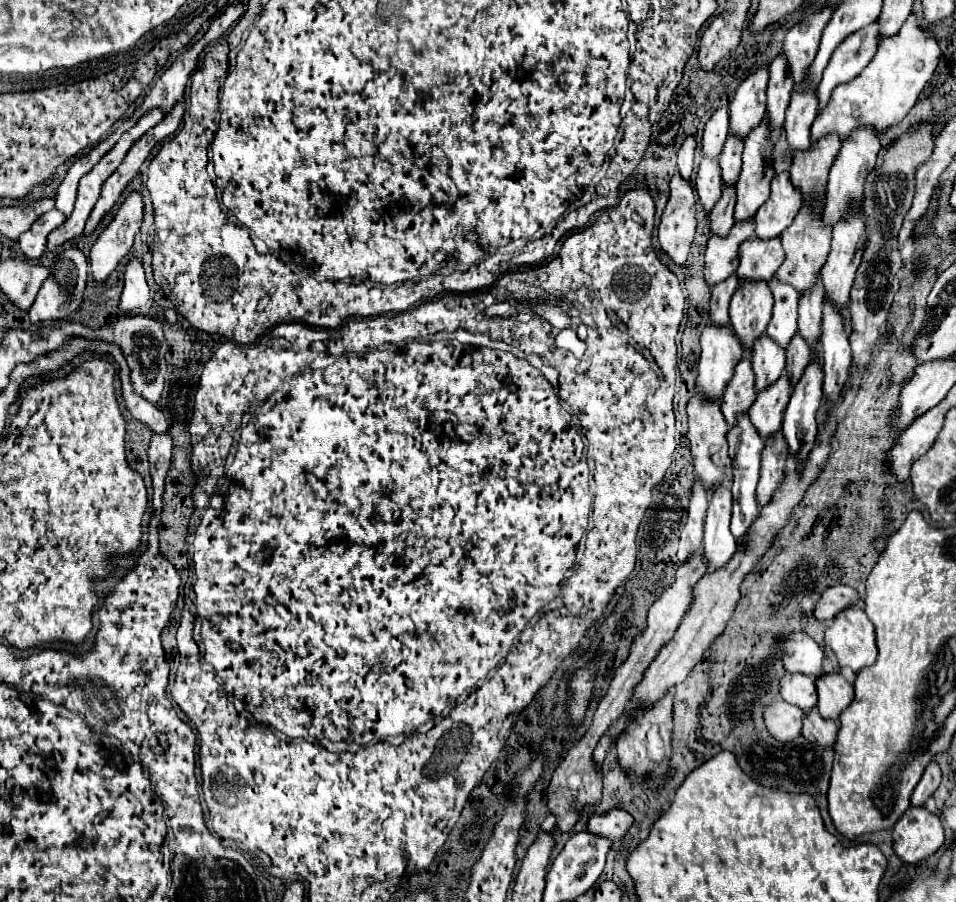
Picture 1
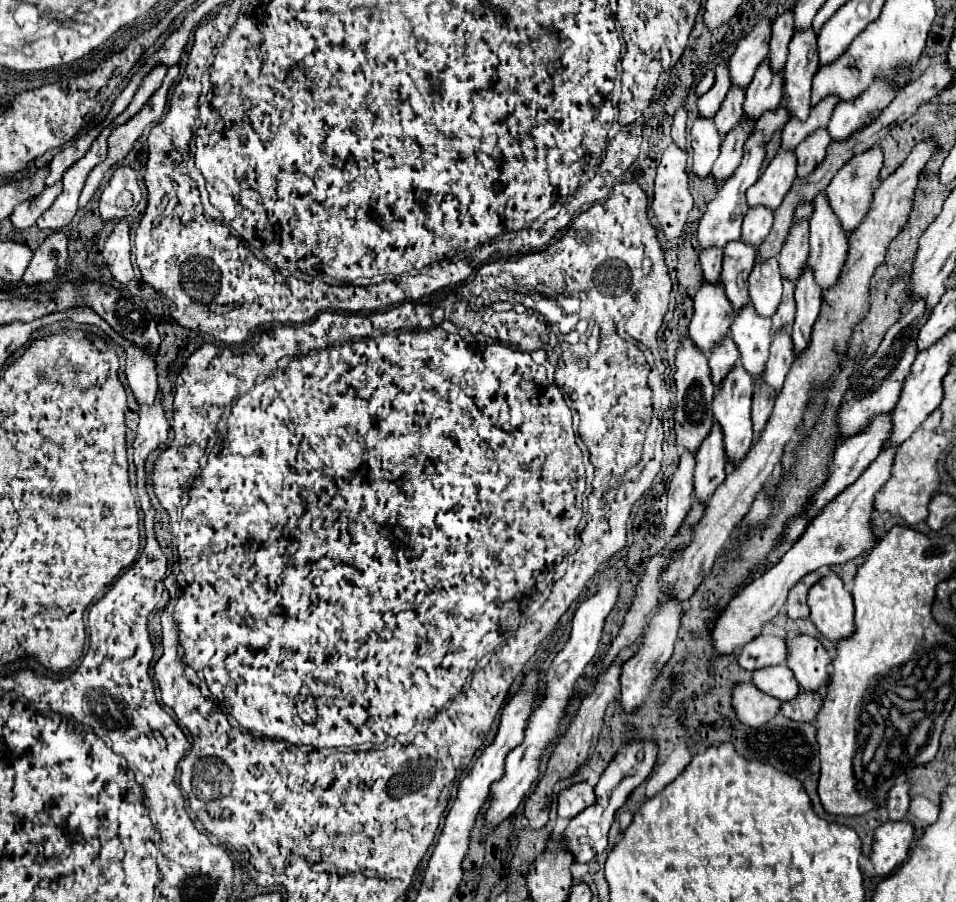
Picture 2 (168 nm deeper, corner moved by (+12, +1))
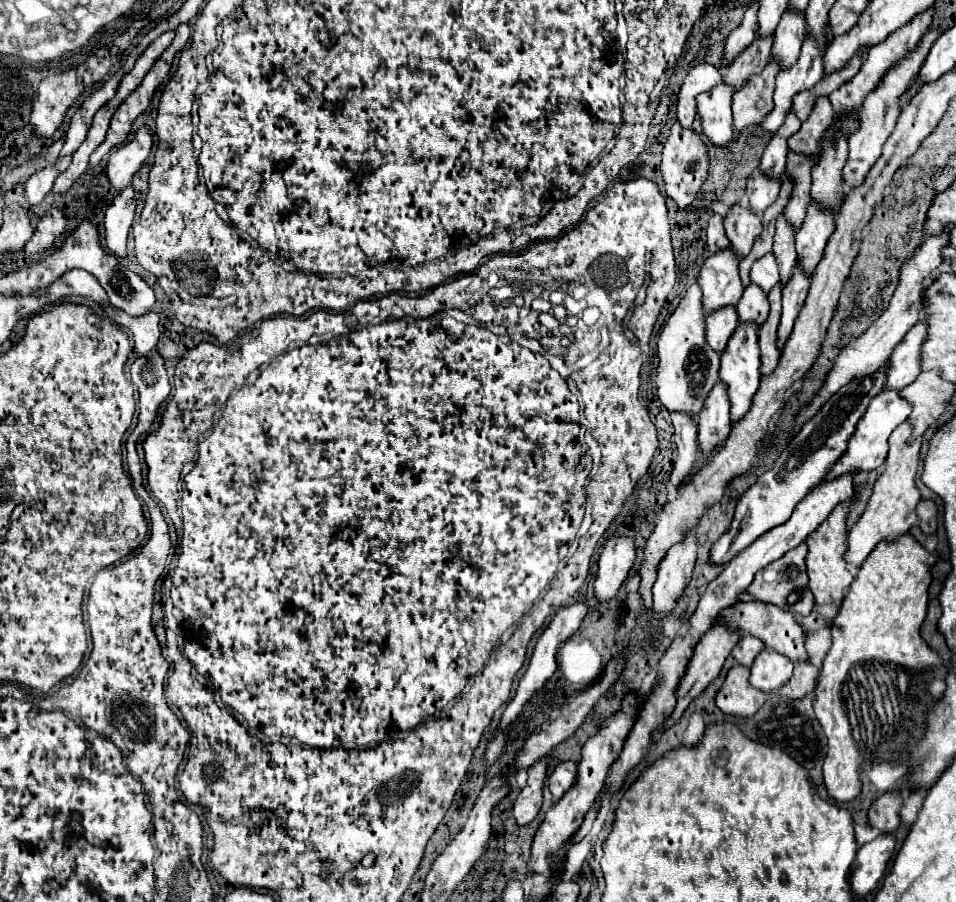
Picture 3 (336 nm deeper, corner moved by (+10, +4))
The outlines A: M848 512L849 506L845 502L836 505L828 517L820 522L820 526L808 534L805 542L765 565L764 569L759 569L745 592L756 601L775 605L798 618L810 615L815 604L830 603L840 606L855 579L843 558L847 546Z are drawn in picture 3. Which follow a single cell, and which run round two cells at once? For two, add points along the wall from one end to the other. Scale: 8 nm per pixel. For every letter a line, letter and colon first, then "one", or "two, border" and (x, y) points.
A: two, border (805, 542), (805, 571), (808, 588), (815, 603)

